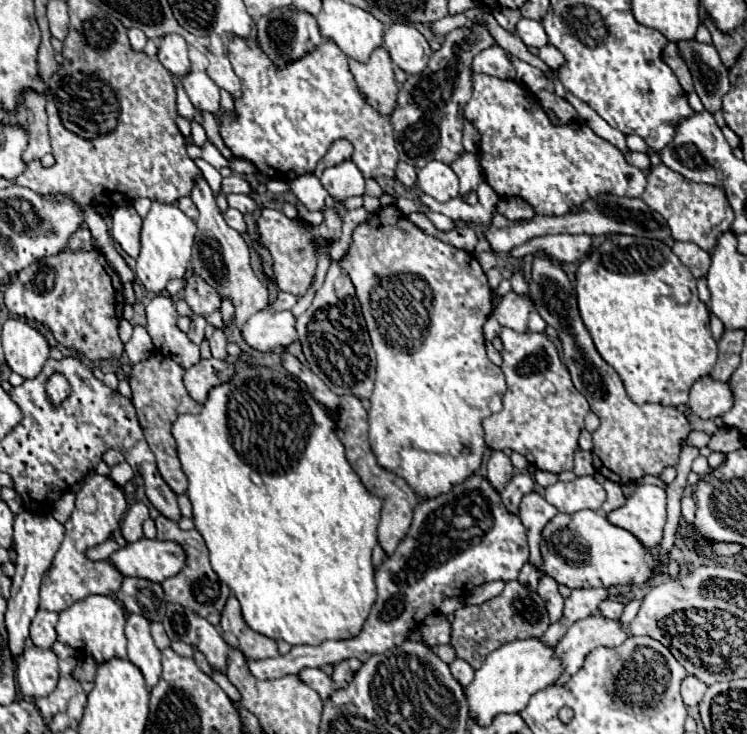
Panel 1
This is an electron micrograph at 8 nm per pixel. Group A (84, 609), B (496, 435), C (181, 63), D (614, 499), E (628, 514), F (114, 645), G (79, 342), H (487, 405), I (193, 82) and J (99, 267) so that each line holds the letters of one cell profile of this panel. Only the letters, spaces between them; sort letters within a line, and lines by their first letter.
A F
B
C
D
E
G J
H
I

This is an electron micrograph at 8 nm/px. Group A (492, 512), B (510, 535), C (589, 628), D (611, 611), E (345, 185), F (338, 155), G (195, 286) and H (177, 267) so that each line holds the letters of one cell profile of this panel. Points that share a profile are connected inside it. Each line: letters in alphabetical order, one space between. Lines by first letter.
A B
C
D
E
F
G
H

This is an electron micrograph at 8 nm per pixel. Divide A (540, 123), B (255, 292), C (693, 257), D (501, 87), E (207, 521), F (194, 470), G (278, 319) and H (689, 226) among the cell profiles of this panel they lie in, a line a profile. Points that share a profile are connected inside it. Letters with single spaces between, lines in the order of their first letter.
A D
B
C
E F
G
H

